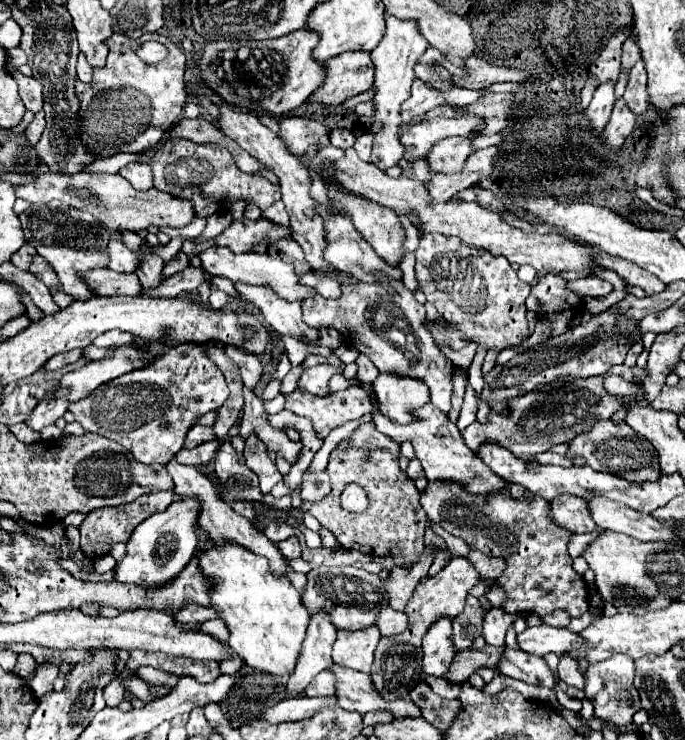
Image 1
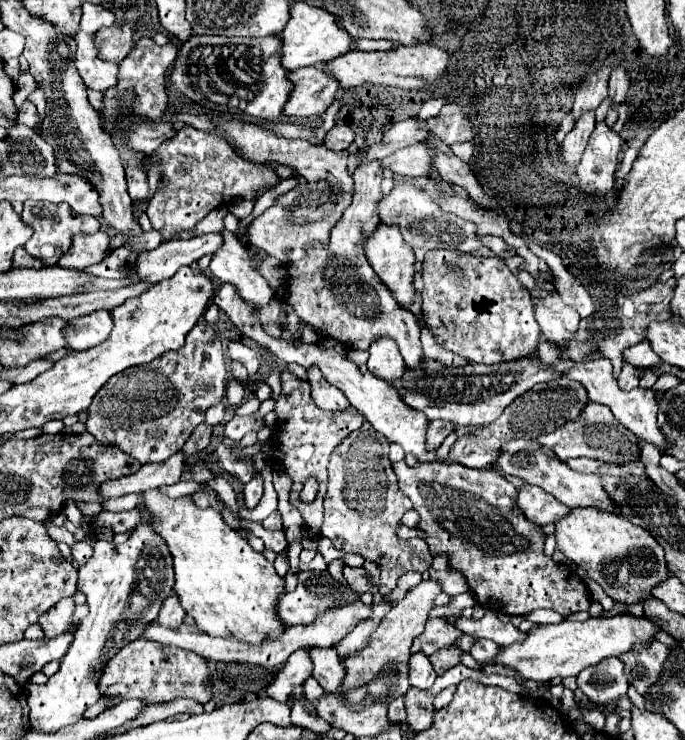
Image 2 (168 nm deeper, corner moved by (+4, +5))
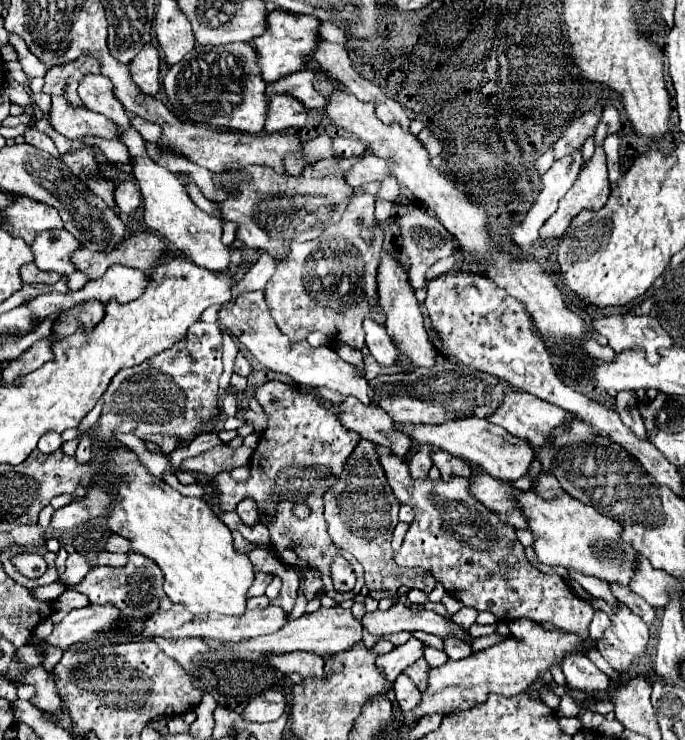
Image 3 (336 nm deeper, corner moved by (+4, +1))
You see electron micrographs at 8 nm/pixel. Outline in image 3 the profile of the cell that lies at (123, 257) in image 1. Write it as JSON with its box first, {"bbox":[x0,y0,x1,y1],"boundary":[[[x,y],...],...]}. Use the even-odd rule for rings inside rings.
{"bbox":[32,228,80,276],"boundary":[[[64,228],[38,232],[32,240],[32,252],[36,258],[36,266],[40,270],[54,270],[62,276],[74,272],[74,264],[70,262],[70,254],[80,248],[80,242],[68,234]]]}

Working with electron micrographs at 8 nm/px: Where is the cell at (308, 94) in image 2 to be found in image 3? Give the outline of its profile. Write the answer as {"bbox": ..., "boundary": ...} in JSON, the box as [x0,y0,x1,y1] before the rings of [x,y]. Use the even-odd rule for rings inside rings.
{"bbox":[266,96,306,132],"boundary":[[[272,96],[266,110],[266,132],[282,132],[288,128],[302,128],[306,122],[306,108],[292,96]]]}

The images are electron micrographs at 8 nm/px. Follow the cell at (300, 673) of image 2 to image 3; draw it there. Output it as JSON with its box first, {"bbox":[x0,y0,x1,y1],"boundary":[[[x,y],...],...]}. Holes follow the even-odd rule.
{"bbox":[244,690,286,722],"boundary":[[[268,690],[252,698],[244,708],[244,720],[248,722],[272,722],[278,720],[286,710],[286,700],[282,690]]]}

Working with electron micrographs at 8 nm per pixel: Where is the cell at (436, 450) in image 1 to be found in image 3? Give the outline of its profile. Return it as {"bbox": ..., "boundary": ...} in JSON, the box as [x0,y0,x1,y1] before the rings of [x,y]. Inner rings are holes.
{"bbox":[218,292,372,404],"boundary":[[[250,292],[250,294],[242,294],[232,306],[224,306],[218,312],[218,324],[220,328],[230,334],[234,340],[238,340],[240,344],[244,344],[248,348],[248,352],[266,368],[274,370],[274,372],[282,372],[286,376],[290,376],[296,384],[302,386],[326,386],[334,392],[340,392],[342,396],[356,396],[358,400],[362,400],[364,404],[372,404],[368,400],[368,382],[366,378],[358,376],[356,368],[350,366],[348,362],[344,362],[330,346],[310,346],[306,340],[300,342],[290,342],[290,338],[286,338],[274,318],[270,316],[270,308],[264,300],[262,292]]]}

